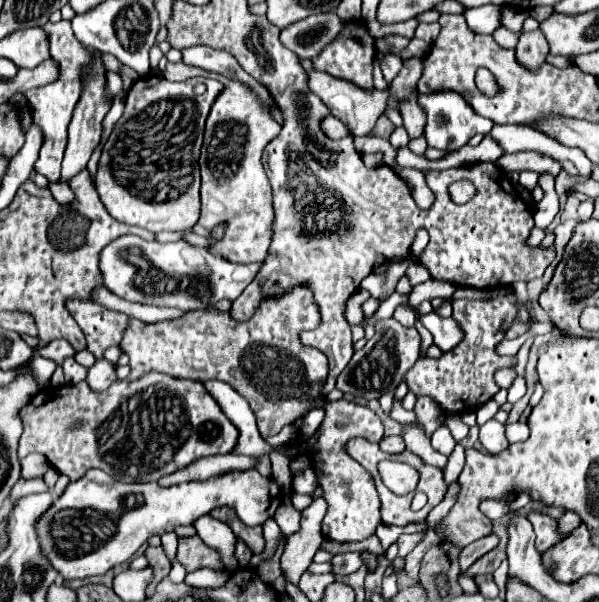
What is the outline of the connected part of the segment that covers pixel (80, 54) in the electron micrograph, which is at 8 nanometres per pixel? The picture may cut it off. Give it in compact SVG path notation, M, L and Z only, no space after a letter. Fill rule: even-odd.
M61 20L57 24L47 22L43 26L43 30L47 32L47 38L49 38L51 58L59 66L59 76L57 76L55 82L51 82L47 86L27 90L25 100L27 100L29 108L31 108L33 124L39 124L39 130L43 132L43 146L41 146L39 158L35 162L35 172L43 174L49 182L57 182L61 177L61 163L68 141L68 125L72 118L73 108L75 108L75 104L77 104L77 100L81 96L83 68L93 62L93 54L75 40L73 30L71 30L71 22L67 22L67 20Z

